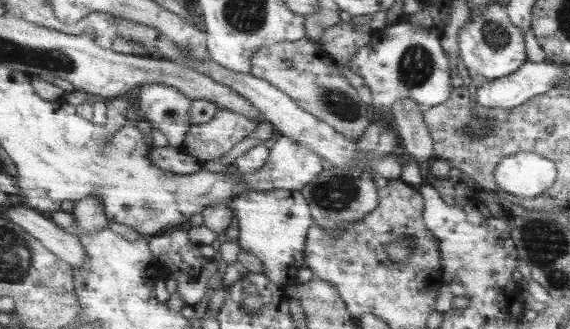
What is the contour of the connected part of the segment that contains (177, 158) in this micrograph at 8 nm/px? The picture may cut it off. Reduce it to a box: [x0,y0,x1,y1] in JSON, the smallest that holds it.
[149,146,203,175]

